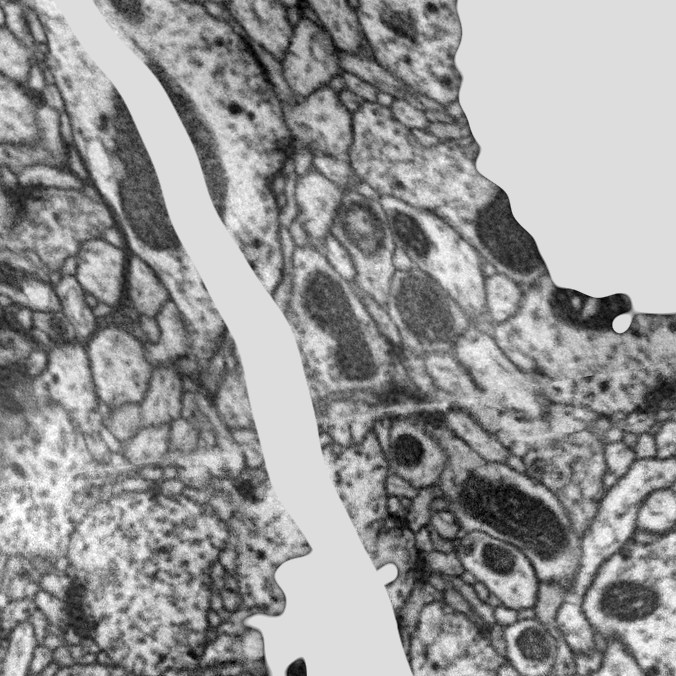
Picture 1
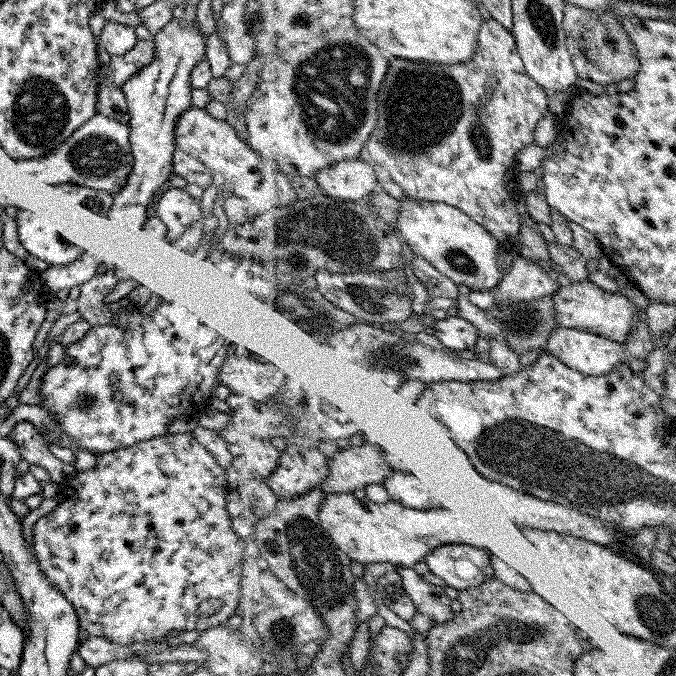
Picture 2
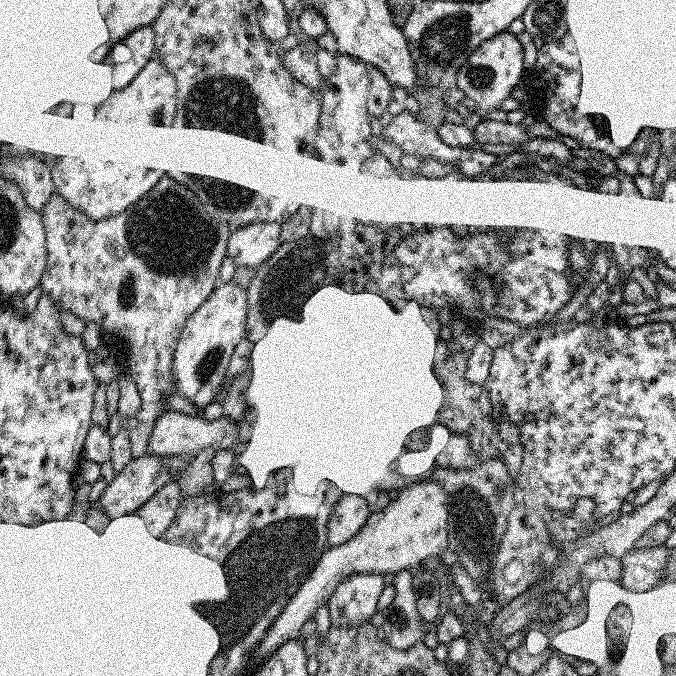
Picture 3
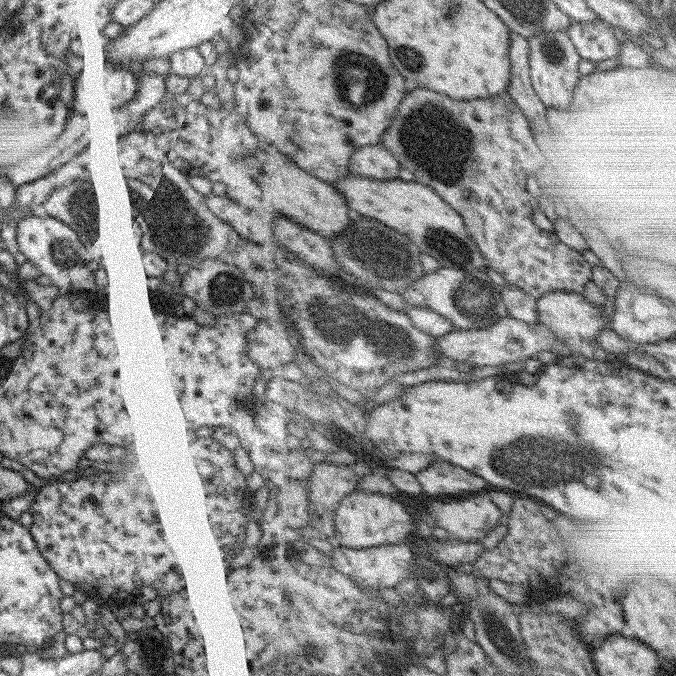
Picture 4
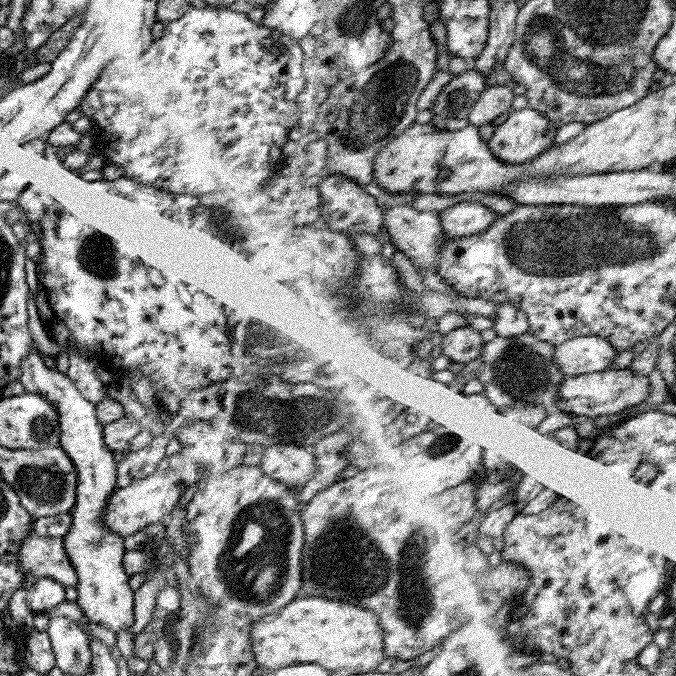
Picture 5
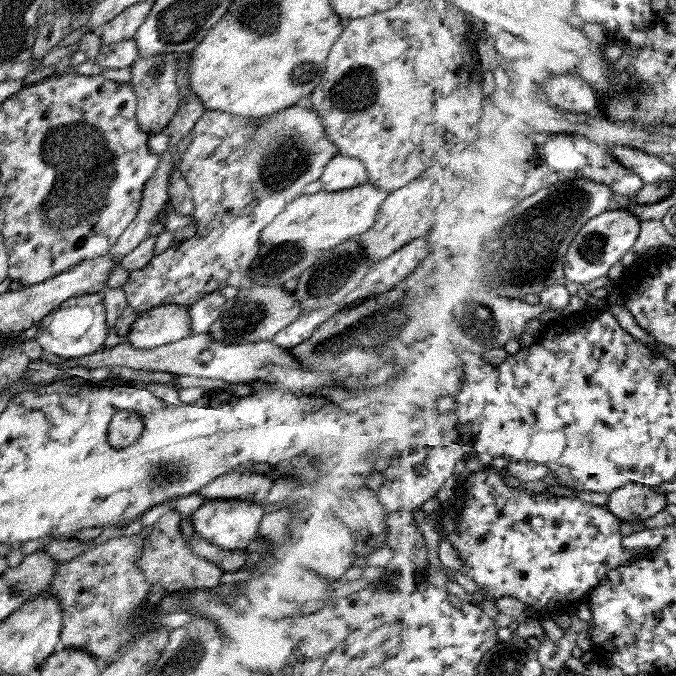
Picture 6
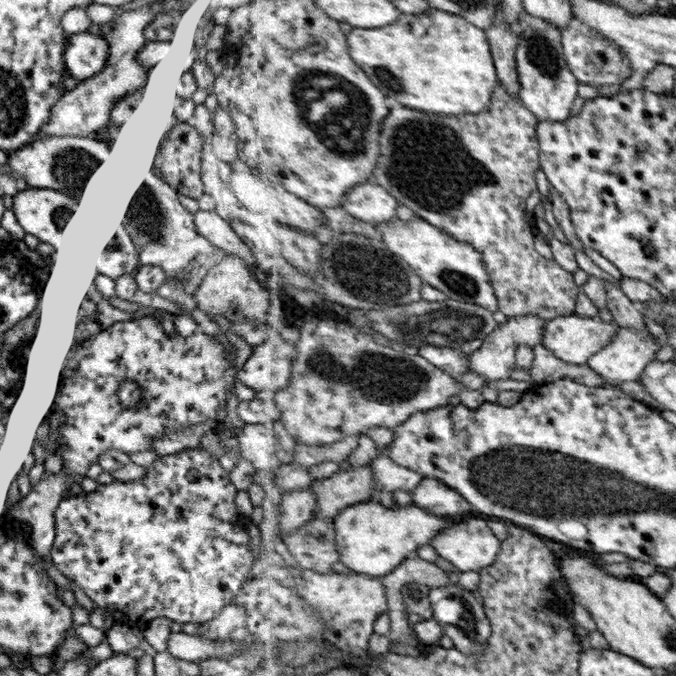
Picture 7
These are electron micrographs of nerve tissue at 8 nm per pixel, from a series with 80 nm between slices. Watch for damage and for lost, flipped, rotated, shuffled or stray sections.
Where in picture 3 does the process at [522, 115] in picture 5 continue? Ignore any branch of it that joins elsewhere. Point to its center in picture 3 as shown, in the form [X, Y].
[354, 601]

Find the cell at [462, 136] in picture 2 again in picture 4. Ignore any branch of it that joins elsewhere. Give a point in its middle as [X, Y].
[478, 156]

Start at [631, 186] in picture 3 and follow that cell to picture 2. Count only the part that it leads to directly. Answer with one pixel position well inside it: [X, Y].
[31, 447]

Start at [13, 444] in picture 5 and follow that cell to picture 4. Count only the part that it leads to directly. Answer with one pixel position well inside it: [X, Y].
[57, 250]

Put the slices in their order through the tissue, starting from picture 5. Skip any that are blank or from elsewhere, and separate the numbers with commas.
5, 2, 3, 7, 1, 4, 6

